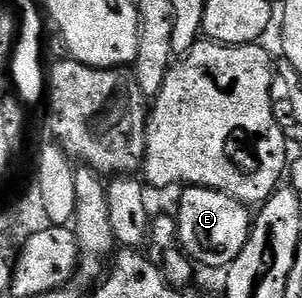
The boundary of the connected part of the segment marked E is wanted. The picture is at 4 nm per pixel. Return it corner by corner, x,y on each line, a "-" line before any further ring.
186,187
181,193
176,220
178,238
182,248
186,250
186,256
199,266
207,265
210,269
225,270
236,259
236,255
244,251
244,243
248,243
252,224
251,210
241,201
218,193
215,189

